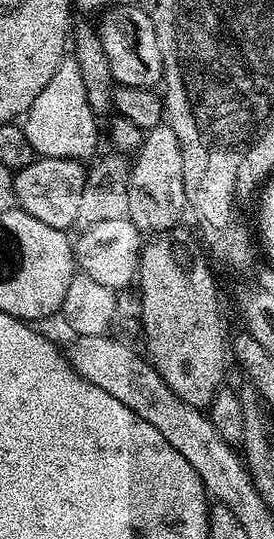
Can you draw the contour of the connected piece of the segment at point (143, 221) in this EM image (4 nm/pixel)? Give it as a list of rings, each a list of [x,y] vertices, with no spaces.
[[[166,122],[156,125],[144,135],[143,143],[135,157],[137,157],[137,160],[132,163],[128,173],[127,218],[138,228],[141,234],[147,236],[174,229],[180,223],[178,220],[181,212],[183,210],[185,212],[187,208],[184,196],[184,161],[181,158],[181,148],[176,133]]]

